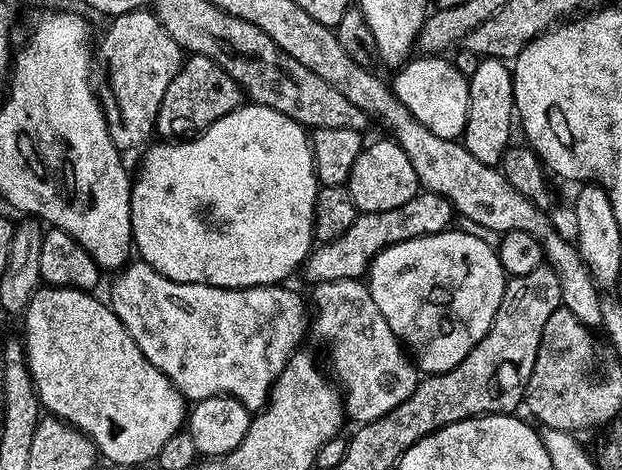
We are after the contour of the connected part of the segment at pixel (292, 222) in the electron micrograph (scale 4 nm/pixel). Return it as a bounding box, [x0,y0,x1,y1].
[130,104,320,290]

